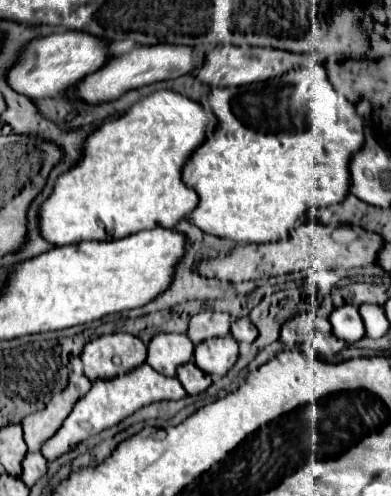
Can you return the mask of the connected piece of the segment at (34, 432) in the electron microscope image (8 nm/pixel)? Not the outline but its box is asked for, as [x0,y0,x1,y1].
[22,367,92,453]

